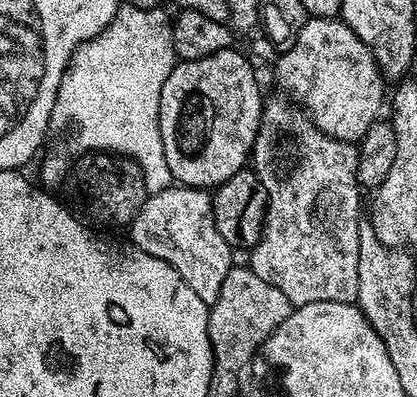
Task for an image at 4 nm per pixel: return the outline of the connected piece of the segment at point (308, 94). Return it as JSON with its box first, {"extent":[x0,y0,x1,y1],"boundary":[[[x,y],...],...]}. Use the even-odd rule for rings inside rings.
{"extent":[276,17,387,144],"boundary":[[[310,17],[309,20],[303,25],[302,31],[299,32],[299,37],[295,41],[295,45],[291,45],[286,51],[280,52],[276,56],[277,59],[277,83],[282,87],[284,94],[288,96],[292,102],[309,114],[310,119],[313,120],[315,126],[318,127],[323,133],[327,133],[331,137],[341,139],[345,143],[356,144],[367,133],[367,129],[371,129],[373,123],[378,122],[379,116],[377,115],[381,111],[381,106],[386,106],[387,103],[387,86],[386,80],[383,78],[381,71],[377,67],[377,62],[373,54],[367,49],[367,45],[363,45],[363,41],[359,41],[359,37],[355,37],[355,33],[344,23],[340,18],[334,17],[331,19],[318,19],[316,17]]]}

